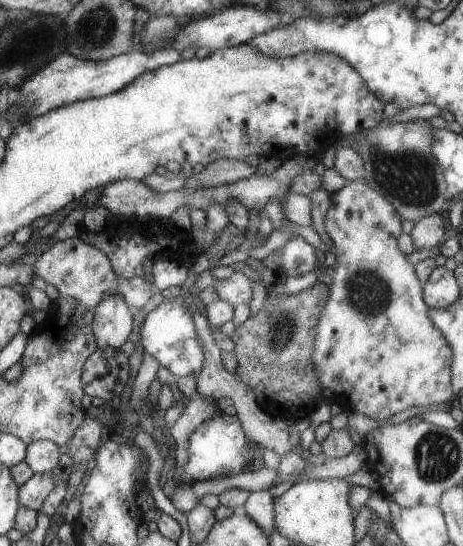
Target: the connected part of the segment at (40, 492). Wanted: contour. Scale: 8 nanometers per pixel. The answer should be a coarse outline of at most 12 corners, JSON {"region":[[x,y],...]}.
{"region":[[55,469],[32,473],[19,485],[17,503],[37,512],[62,480]]}

